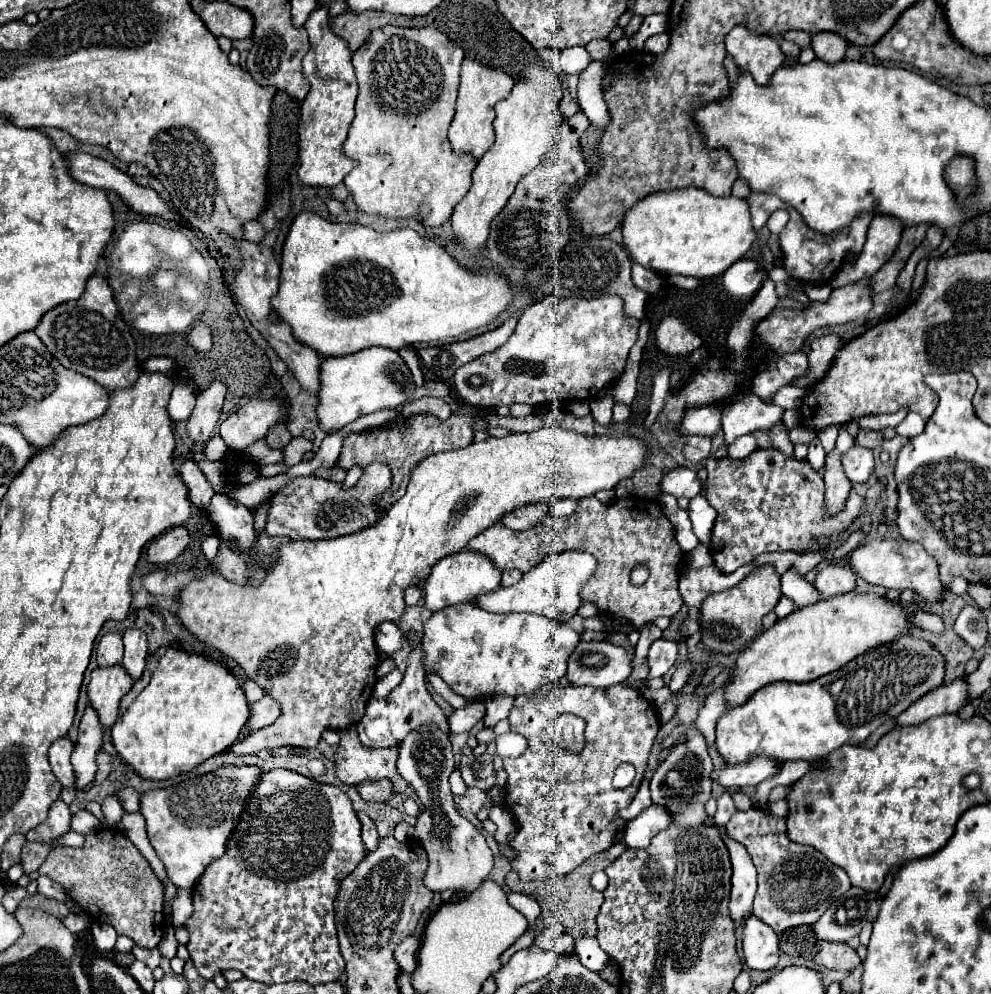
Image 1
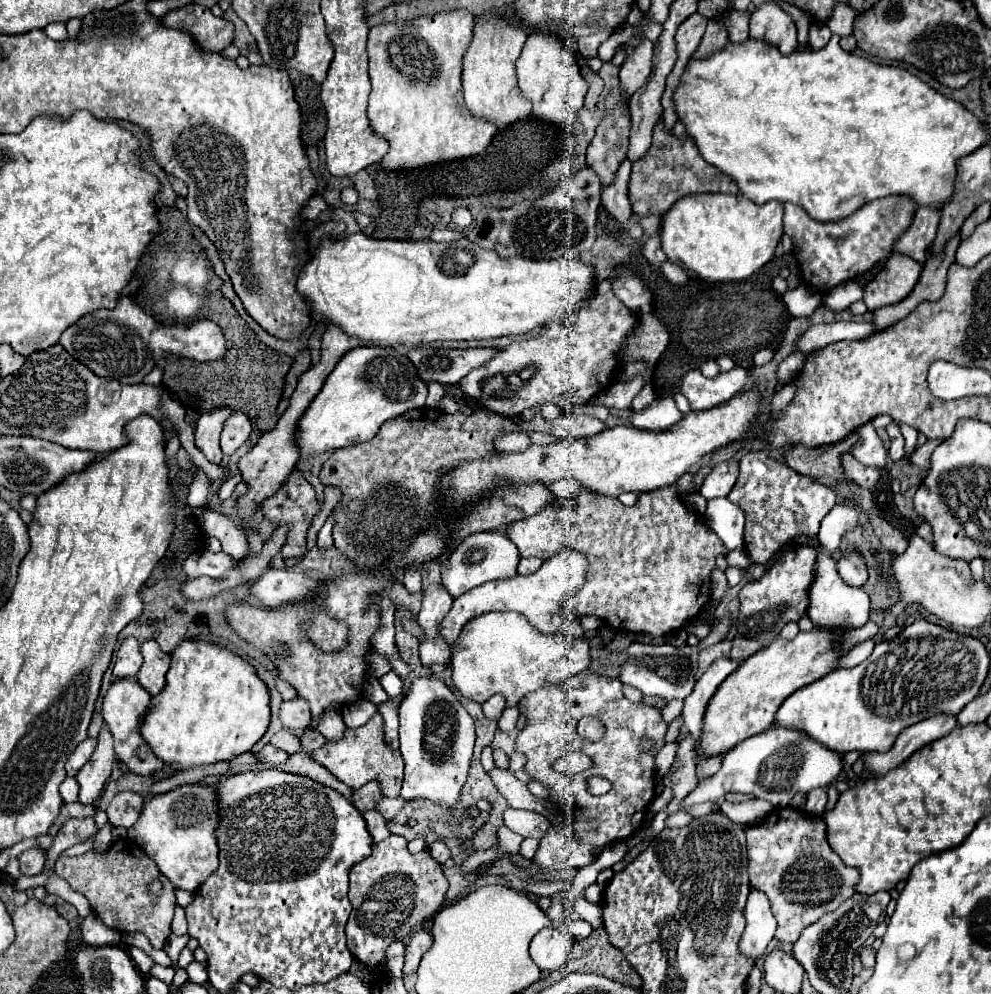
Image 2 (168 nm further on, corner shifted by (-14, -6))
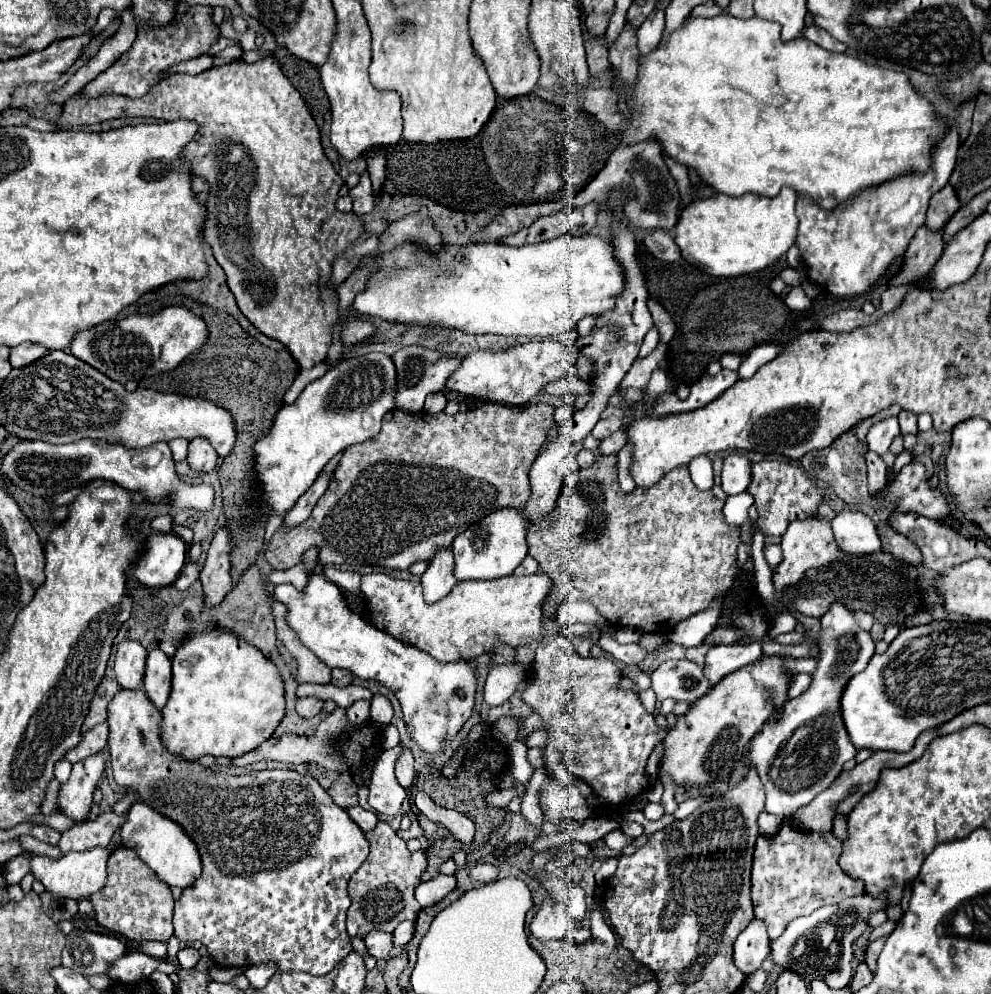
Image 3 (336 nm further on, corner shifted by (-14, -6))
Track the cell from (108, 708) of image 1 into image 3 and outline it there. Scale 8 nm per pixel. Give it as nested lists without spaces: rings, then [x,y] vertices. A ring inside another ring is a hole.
[[[118,690],[108,706],[108,724],[110,724],[108,750],[112,756],[114,780],[124,788],[132,788],[144,804],[152,806],[156,812],[164,814],[166,818],[170,818],[178,826],[182,826],[182,830],[186,830],[186,834],[198,846],[198,854],[202,858],[202,874],[192,886],[186,886],[182,890],[182,896],[176,900],[174,936],[180,942],[196,942],[198,940],[200,944],[204,944],[208,948],[210,958],[218,966],[246,968],[246,966],[274,960],[274,962],[278,962],[278,970],[308,972],[312,976],[322,976],[322,974],[330,972],[352,950],[350,936],[346,932],[346,910],[350,908],[350,898],[348,898],[346,886],[348,886],[350,876],[360,868],[360,864],[368,856],[370,844],[364,838],[364,832],[360,830],[358,824],[354,824],[354,820],[348,818],[344,808],[340,808],[332,802],[328,792],[312,776],[306,776],[306,774],[300,774],[294,770],[262,770],[262,772],[248,772],[244,776],[230,776],[226,772],[214,772],[214,770],[204,768],[200,764],[190,764],[190,762],[182,760],[182,756],[170,754],[162,742],[162,736],[160,736],[160,716],[162,716],[162,712],[148,700],[144,690]]]

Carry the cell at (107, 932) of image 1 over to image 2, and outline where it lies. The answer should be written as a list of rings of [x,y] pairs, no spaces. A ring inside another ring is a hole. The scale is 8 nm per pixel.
[[[128,946],[128,954],[130,954],[130,958],[136,962],[136,966],[140,968],[142,974],[148,974],[150,968],[154,966],[152,958],[148,958],[148,956],[146,956],[140,948],[136,948],[136,946]]]

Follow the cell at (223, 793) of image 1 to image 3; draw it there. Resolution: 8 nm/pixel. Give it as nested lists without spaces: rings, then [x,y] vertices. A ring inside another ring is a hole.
[[[134,802],[130,806],[128,818],[120,828],[120,836],[122,844],[126,848],[132,848],[138,854],[138,858],[142,858],[156,872],[156,876],[168,886],[180,886],[180,888],[190,886],[202,874],[202,862],[196,844],[188,838],[188,834],[176,822],[164,818],[144,802]]]

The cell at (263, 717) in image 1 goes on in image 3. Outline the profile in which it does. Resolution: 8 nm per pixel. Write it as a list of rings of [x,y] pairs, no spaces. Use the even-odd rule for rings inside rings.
[[[308,696],[308,698],[300,698],[300,700],[298,700],[296,712],[298,712],[302,718],[312,718],[312,716],[316,716],[316,714],[322,712],[322,706],[324,706],[322,700]]]

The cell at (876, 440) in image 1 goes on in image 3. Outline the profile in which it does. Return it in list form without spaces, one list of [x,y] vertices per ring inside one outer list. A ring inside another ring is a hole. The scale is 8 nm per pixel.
[[[900,412],[898,420],[900,420],[900,430],[902,430],[902,434],[918,434],[918,424],[916,424],[916,414],[908,414],[908,412]]]

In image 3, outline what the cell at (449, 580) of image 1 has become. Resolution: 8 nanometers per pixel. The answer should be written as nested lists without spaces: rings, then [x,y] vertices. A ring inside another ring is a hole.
[[[502,508],[498,512],[490,512],[478,524],[464,530],[452,542],[454,558],[456,558],[456,580],[492,580],[508,576],[516,570],[516,566],[526,558],[526,522],[522,514],[514,508]]]

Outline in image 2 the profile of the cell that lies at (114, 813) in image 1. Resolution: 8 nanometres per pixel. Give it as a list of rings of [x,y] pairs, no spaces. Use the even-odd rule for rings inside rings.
[[[108,822],[106,826],[102,826],[100,830],[98,830],[98,834],[94,836],[94,848],[98,848],[98,850],[106,850],[110,844],[112,844],[112,840],[114,840],[114,836],[112,836],[112,824]]]

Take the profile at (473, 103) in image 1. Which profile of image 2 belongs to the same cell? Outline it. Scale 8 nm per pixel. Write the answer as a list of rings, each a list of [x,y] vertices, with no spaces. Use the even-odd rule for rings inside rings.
[[[482,16],[474,24],[474,38],[464,56],[464,102],[474,118],[490,122],[498,132],[510,130],[514,122],[524,122],[530,116],[530,102],[522,100],[516,84],[516,60],[528,38],[524,28],[516,28],[496,16]]]

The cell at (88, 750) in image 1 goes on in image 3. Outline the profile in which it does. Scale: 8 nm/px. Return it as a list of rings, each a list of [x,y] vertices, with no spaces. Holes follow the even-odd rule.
[[[106,754],[90,756],[82,762],[76,762],[68,782],[60,784],[58,794],[58,808],[64,816],[74,820],[76,824],[88,820],[90,806],[92,806],[92,792],[104,772]]]

